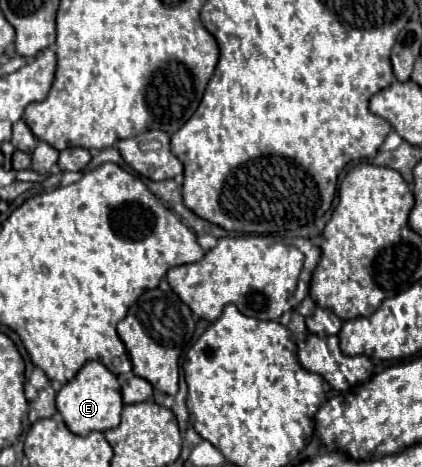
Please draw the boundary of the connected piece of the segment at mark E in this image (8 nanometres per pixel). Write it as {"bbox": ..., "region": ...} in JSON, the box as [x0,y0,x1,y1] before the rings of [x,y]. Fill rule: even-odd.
{"bbox":[57,360,123,436],"region":[[[89,360],[77,372],[77,376],[57,392],[57,410],[63,416],[67,428],[79,436],[85,436],[93,430],[105,432],[117,428],[123,410],[121,384],[117,376],[111,370],[107,370],[99,360]]]}

